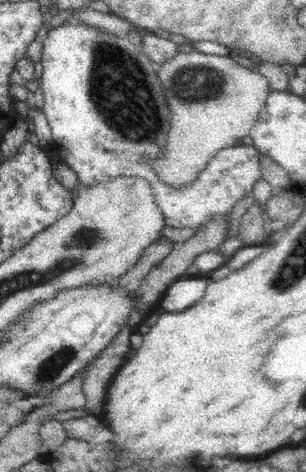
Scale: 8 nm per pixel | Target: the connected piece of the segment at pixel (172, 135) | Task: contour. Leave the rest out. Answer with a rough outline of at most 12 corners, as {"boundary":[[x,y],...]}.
{"boundary":[[228,56],[154,70],[172,116],[162,182],[249,135],[270,85]]}

